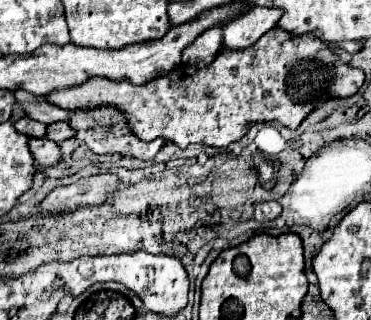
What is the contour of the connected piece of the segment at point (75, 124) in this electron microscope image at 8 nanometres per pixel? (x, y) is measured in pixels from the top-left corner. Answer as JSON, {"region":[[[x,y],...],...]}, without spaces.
{"region":[[[96,106],[96,108],[88,108],[88,110],[82,110],[82,108],[70,110],[68,124],[76,132],[74,138],[78,142],[86,144],[96,154],[120,154],[120,156],[134,156],[134,158],[140,158],[140,160],[150,160],[150,158],[154,158],[154,154],[164,144],[164,138],[156,138],[152,142],[138,140],[138,136],[134,136],[134,132],[130,130],[128,120],[124,118],[124,114],[118,112],[118,108],[114,108],[114,106]]]}

